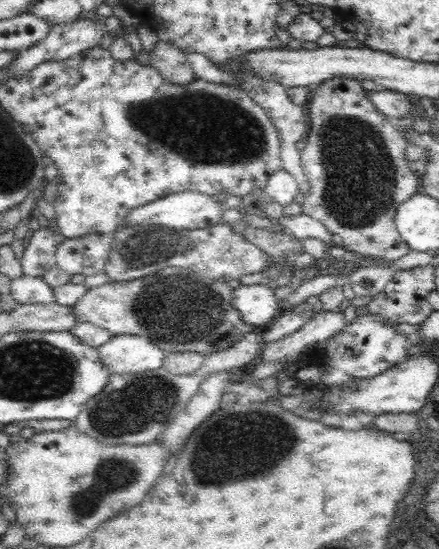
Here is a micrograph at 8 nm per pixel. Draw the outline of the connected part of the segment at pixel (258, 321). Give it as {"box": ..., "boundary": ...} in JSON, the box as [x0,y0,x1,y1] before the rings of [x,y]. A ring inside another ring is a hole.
{"box":[233,283,284,327],"boundary":[[[264,283],[240,285],[234,289],[233,304],[245,322],[257,327],[269,324],[284,311],[281,300],[275,296],[275,288]]]}

